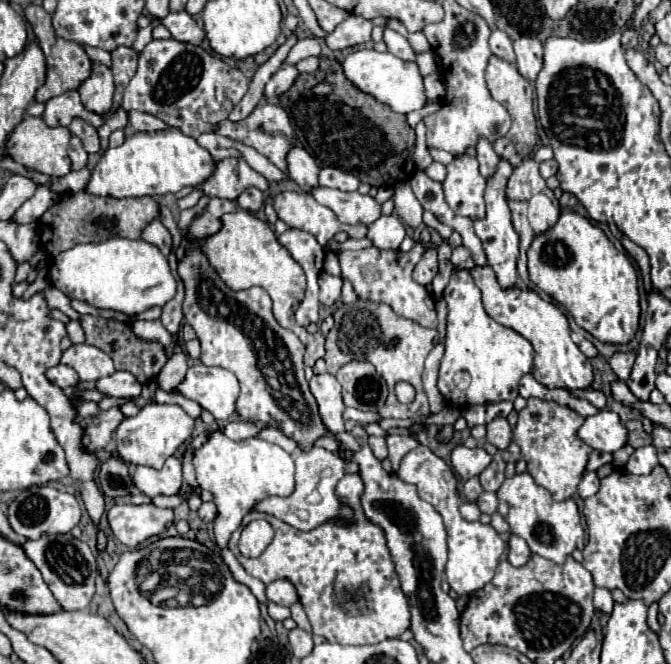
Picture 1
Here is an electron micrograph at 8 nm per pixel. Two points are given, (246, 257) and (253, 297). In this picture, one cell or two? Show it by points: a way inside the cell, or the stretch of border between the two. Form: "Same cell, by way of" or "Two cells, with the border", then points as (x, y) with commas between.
Two cells, with the border (207, 258), (227, 288), (240, 291), (253, 288), (254, 286), (261, 286), (264, 290), (267, 290), (273, 302), (274, 316), (281, 326)

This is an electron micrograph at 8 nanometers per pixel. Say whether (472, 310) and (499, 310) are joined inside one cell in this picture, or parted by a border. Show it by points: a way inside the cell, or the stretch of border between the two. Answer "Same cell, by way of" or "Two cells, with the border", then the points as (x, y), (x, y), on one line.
Two cells, with the border (470, 271), (476, 286), (481, 290), (483, 307), (488, 316), (502, 324), (502, 326), (512, 328), (514, 332), (518, 332), (526, 340)

